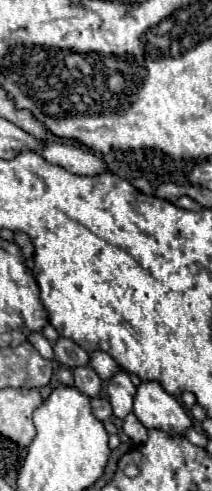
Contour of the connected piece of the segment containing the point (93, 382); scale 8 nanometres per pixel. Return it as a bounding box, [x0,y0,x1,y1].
[74,366,102,398]

